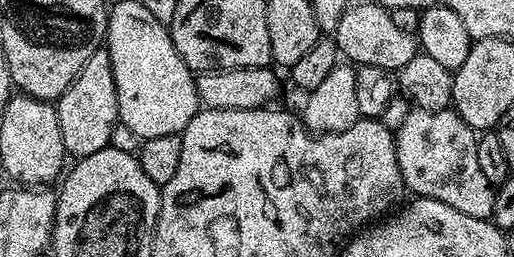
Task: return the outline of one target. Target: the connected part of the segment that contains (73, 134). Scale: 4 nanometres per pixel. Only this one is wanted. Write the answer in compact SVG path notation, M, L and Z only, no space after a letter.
M102 48L87 56L87 64L83 64L79 76L75 76L67 92L63 92L55 105L66 155L74 159L86 158L91 156L91 152L99 152L112 143L113 130L119 125L119 119L115 72L111 72L111 56L108 50Z

